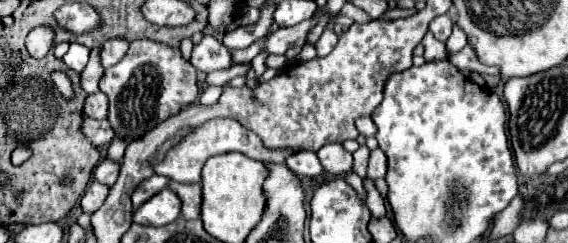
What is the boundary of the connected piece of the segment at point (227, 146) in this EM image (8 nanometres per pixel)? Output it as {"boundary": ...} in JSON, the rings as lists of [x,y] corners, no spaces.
{"boundary":[[[218,118],[218,120],[210,120],[206,122],[202,128],[194,128],[194,132],[190,132],[178,146],[174,146],[166,158],[156,166],[156,174],[164,174],[170,176],[174,182],[200,182],[202,180],[202,166],[206,164],[206,160],[210,156],[218,156],[218,154],[226,154],[226,152],[242,152],[248,158],[260,160],[260,162],[278,162],[282,164],[292,150],[268,150],[264,148],[262,140],[258,140],[258,136],[254,132],[246,132],[246,128],[242,128],[242,124],[238,124],[236,120],[230,118]]]}

